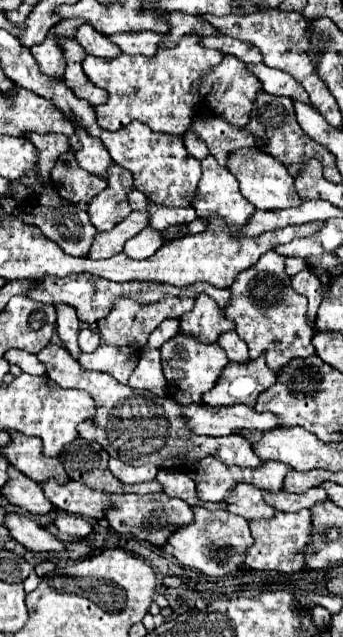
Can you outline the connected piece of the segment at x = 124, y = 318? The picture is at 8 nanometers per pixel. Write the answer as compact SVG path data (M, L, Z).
M124 295L124 297L118 297L118 299L114 301L112 313L108 313L104 319L100 319L98 331L100 331L102 339L104 339L104 343L128 345L128 347L134 347L134 349L142 349L144 343L148 341L148 335L150 335L164 319L178 319L178 317L182 317L184 313L188 313L192 307L194 307L194 299L192 299L192 297L184 297L184 295L164 297L164 299L156 301L156 303L146 303L146 305L140 305L138 301L134 301L134 297Z

